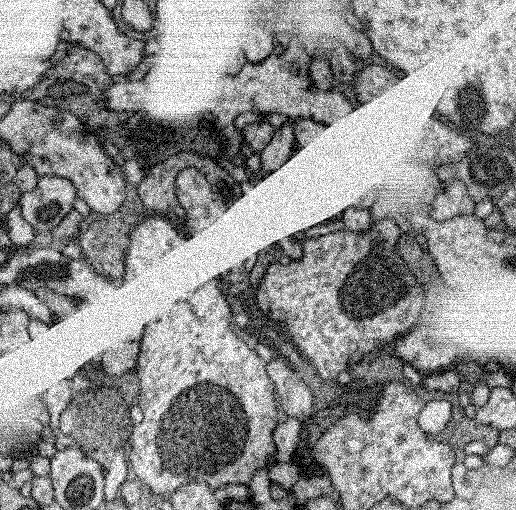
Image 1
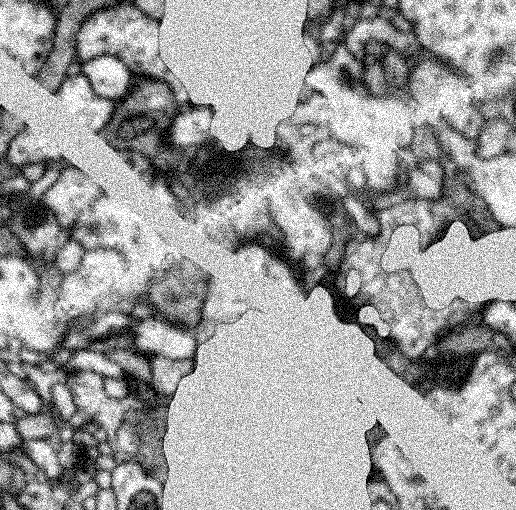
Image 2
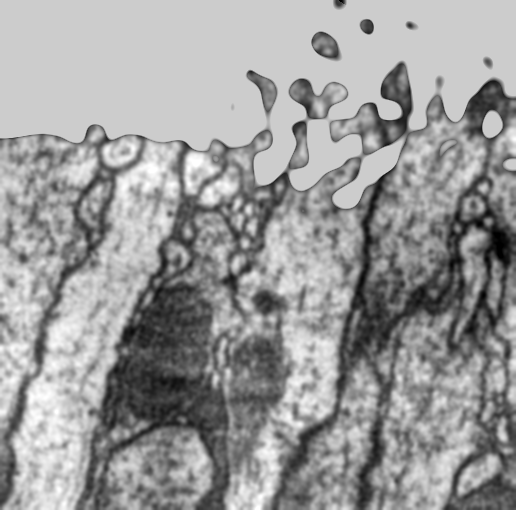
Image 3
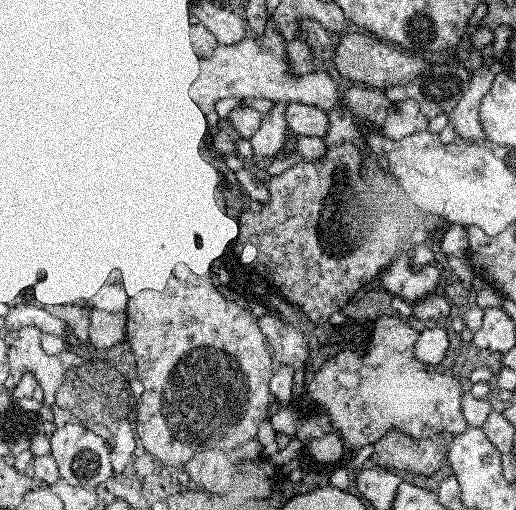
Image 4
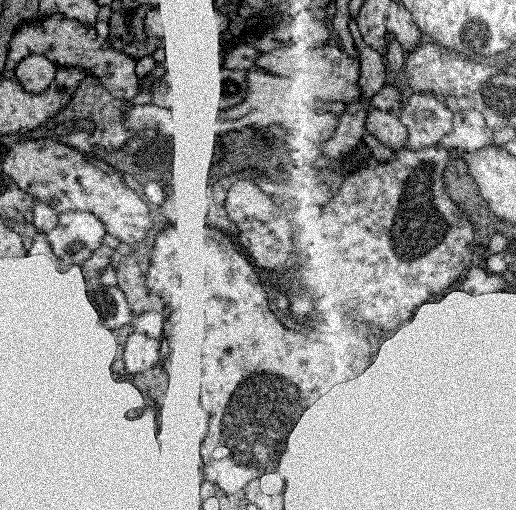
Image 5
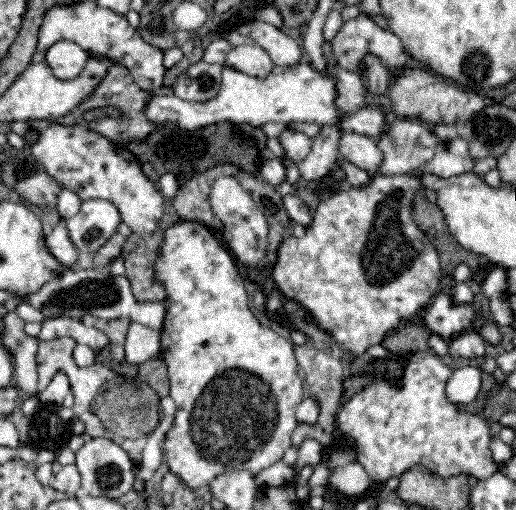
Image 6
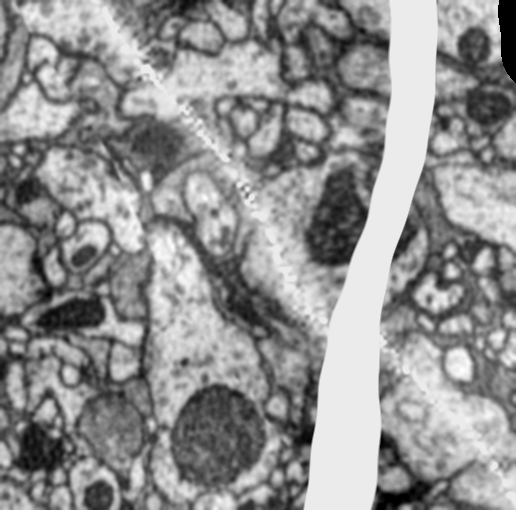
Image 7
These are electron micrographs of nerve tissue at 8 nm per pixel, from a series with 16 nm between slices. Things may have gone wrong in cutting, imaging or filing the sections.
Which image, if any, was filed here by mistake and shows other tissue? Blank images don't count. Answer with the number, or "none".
3

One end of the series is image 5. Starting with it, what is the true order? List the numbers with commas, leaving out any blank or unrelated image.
5, 6, 7, 4, 1, 2

